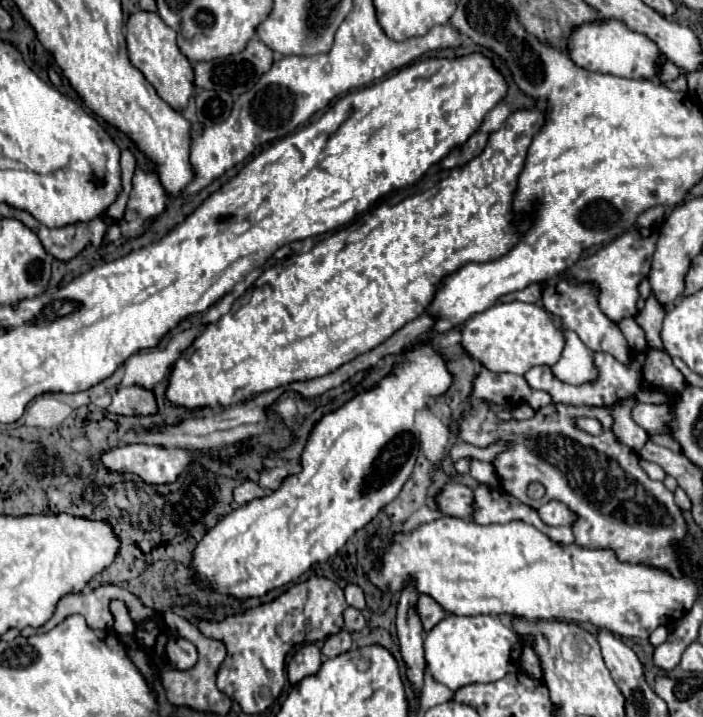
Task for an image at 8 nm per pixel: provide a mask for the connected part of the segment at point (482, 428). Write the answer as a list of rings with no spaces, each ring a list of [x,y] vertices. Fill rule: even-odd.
[[[479,403],[473,407],[469,413],[463,413],[463,419],[459,423],[459,437],[467,443],[473,443],[477,447],[487,447],[495,441],[505,441],[509,445],[509,451],[501,453],[493,463],[497,467],[497,475],[501,479],[501,487],[517,497],[521,503],[539,509],[551,499],[563,501],[571,507],[571,511],[577,513],[577,523],[573,525],[575,541],[583,547],[591,549],[607,549],[611,547],[621,561],[631,561],[631,563],[645,563],[653,567],[667,569],[671,575],[681,575],[679,565],[681,557],[677,555],[677,543],[685,539],[687,535],[687,525],[681,515],[681,509],[673,501],[673,493],[661,483],[653,481],[645,475],[637,461],[637,453],[623,443],[619,443],[611,431],[613,419],[603,407],[575,407],[575,405],[563,405],[563,403],[551,403],[545,409],[541,407],[533,419],[527,421],[499,421],[495,413],[489,409],[487,403]],[[577,417],[593,417],[601,423],[603,431],[601,435],[589,435],[587,431],[581,431],[575,423]],[[539,481],[545,485],[547,493],[543,499],[533,501],[527,497],[527,485]]]

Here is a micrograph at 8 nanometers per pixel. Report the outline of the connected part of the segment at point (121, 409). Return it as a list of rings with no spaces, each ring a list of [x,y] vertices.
[[[137,385],[119,387],[107,411],[117,415],[155,415],[157,401],[153,391],[147,391],[143,387],[137,387]]]

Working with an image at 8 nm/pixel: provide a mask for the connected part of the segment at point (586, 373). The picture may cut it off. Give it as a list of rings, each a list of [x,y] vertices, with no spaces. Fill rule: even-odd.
[[[565,329],[565,351],[561,359],[553,365],[553,375],[561,379],[563,383],[589,383],[589,379],[597,379],[597,367],[593,367],[593,351],[579,339],[579,335],[571,329]]]

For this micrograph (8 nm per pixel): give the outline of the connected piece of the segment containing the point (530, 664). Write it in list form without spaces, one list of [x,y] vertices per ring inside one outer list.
[[[525,645],[523,647],[523,653],[521,653],[521,667],[523,667],[523,671],[531,677],[531,679],[541,679],[543,675],[541,675],[541,667],[539,667],[539,659],[537,659],[537,655],[535,655],[535,651],[529,647],[529,645]]]

